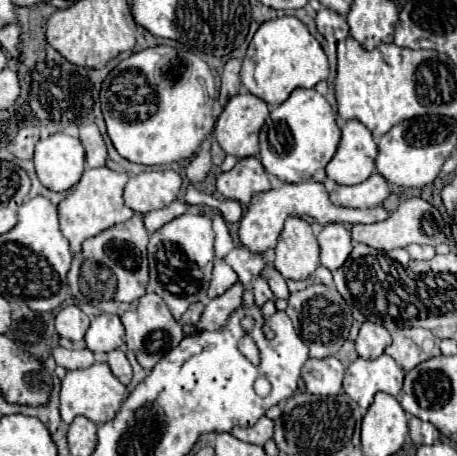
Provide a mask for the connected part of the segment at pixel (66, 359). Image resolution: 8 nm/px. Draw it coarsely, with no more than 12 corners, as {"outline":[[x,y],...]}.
{"outline":[[53,349],[53,359],[65,369],[83,369],[95,363],[89,349]]}

